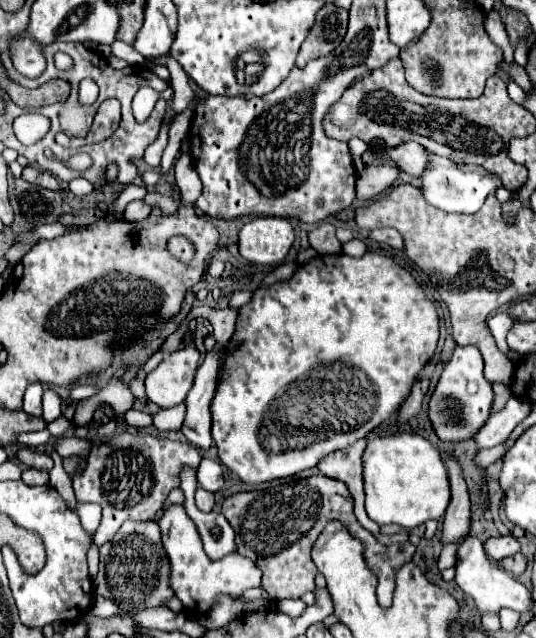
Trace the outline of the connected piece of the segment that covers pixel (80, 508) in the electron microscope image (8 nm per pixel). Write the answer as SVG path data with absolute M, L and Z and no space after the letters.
M77 502L77 514L79 514L83 526L87 526L87 532L93 534L93 526L97 526L95 514L101 514L101 508L97 504L89 504L89 502L81 504L81 502Z

